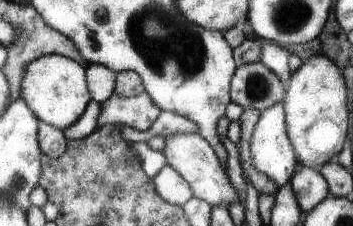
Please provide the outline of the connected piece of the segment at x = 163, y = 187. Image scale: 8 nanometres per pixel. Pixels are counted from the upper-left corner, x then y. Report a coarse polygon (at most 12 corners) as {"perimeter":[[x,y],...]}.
{"perimeter":[[170,167],[152,179],[156,193],[170,205],[192,197],[190,185]]}

